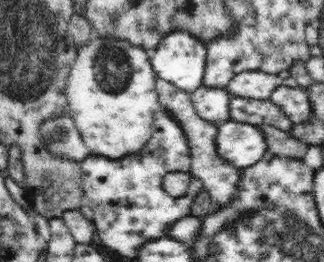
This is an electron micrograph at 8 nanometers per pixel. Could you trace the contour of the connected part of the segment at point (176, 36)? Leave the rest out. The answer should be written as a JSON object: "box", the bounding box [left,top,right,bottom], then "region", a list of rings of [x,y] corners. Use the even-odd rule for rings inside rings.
{"box":[150,31,206,94],"region":[[[173,31],[161,39],[150,62],[156,76],[191,94],[203,83],[206,47],[187,31]]]}

